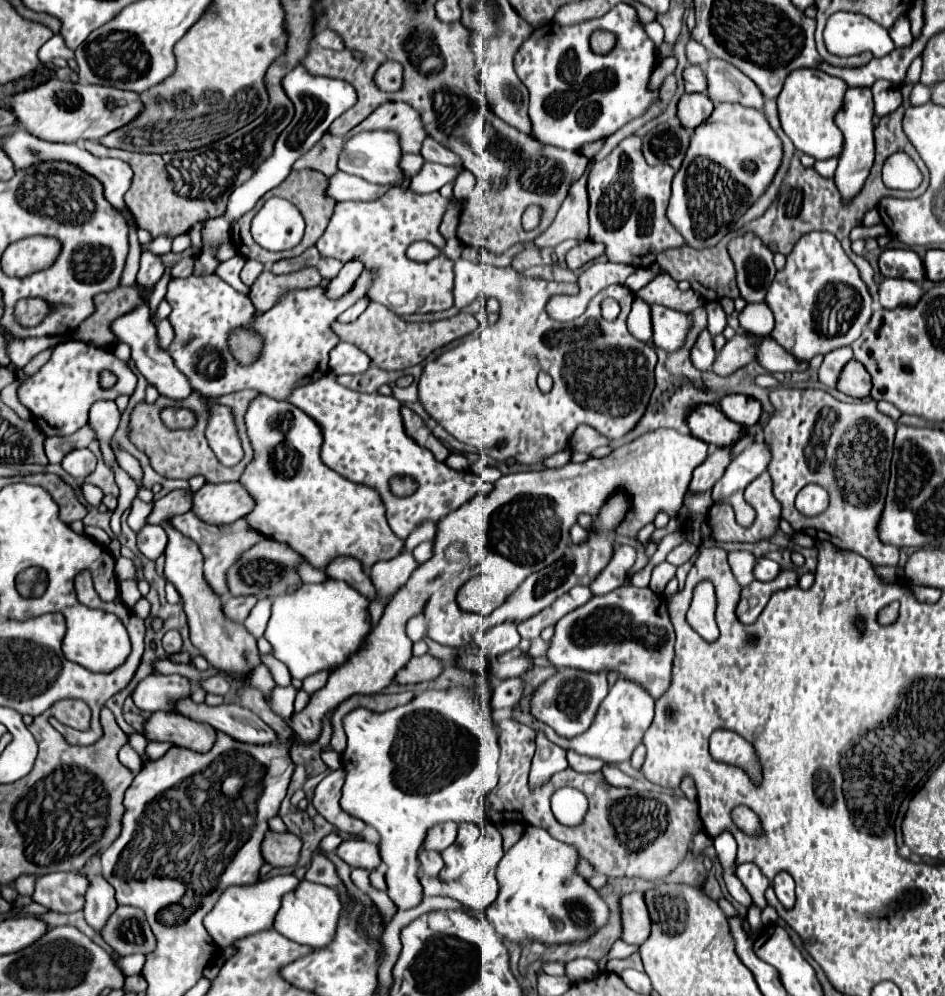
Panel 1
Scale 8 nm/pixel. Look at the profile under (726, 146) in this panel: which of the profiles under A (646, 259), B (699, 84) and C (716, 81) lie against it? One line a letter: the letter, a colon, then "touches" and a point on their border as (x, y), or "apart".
A: touches (666, 209)
B: apart
C: touches (740, 104)

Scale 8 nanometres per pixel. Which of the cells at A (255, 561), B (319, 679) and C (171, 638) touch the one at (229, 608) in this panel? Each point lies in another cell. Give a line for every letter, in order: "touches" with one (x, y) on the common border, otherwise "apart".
A: touches (245, 595)
B: apart
C: apart

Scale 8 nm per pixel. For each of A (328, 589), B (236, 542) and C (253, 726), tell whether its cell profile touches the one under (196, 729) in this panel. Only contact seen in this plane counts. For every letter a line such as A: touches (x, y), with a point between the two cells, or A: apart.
A: apart
B: apart
C: touches (197, 721)

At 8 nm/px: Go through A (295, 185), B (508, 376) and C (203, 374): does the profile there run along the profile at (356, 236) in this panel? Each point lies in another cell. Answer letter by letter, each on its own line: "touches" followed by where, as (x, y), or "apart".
A: touches (327, 224)
B: touches (453, 275)
C: touches (374, 279)

